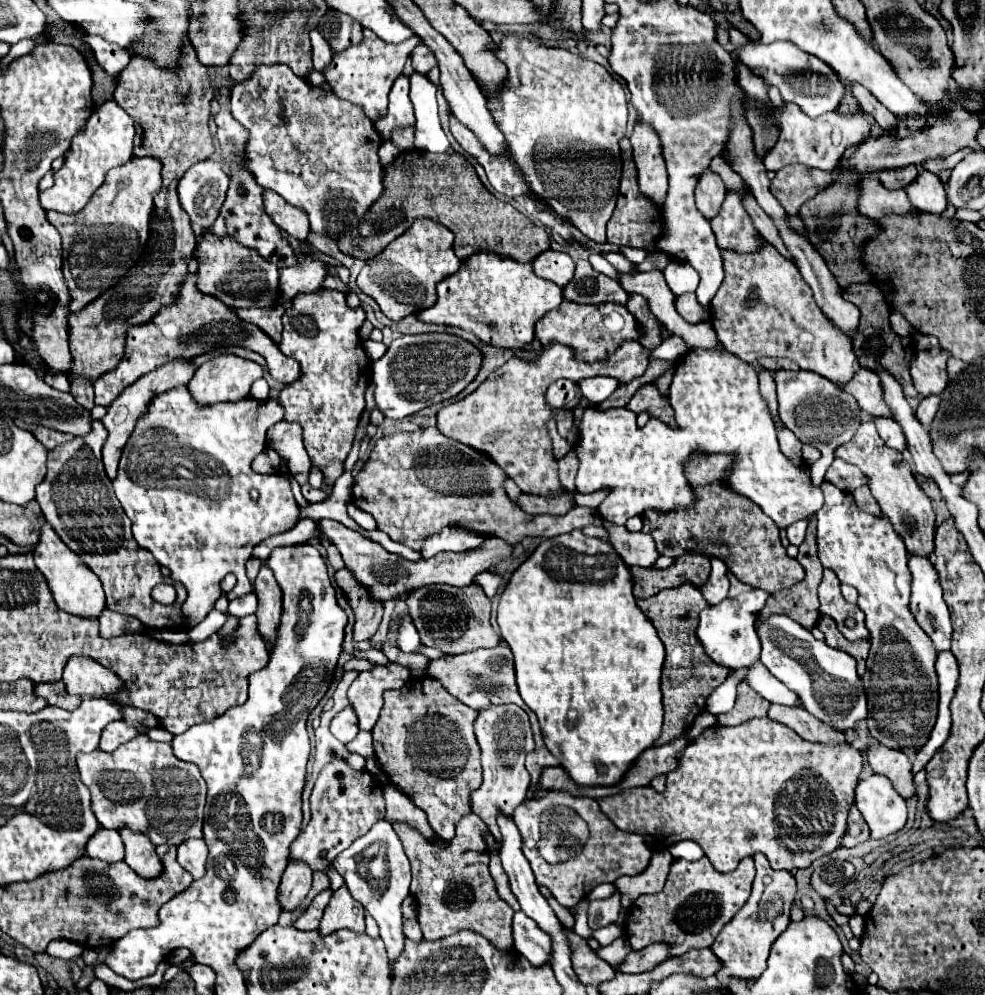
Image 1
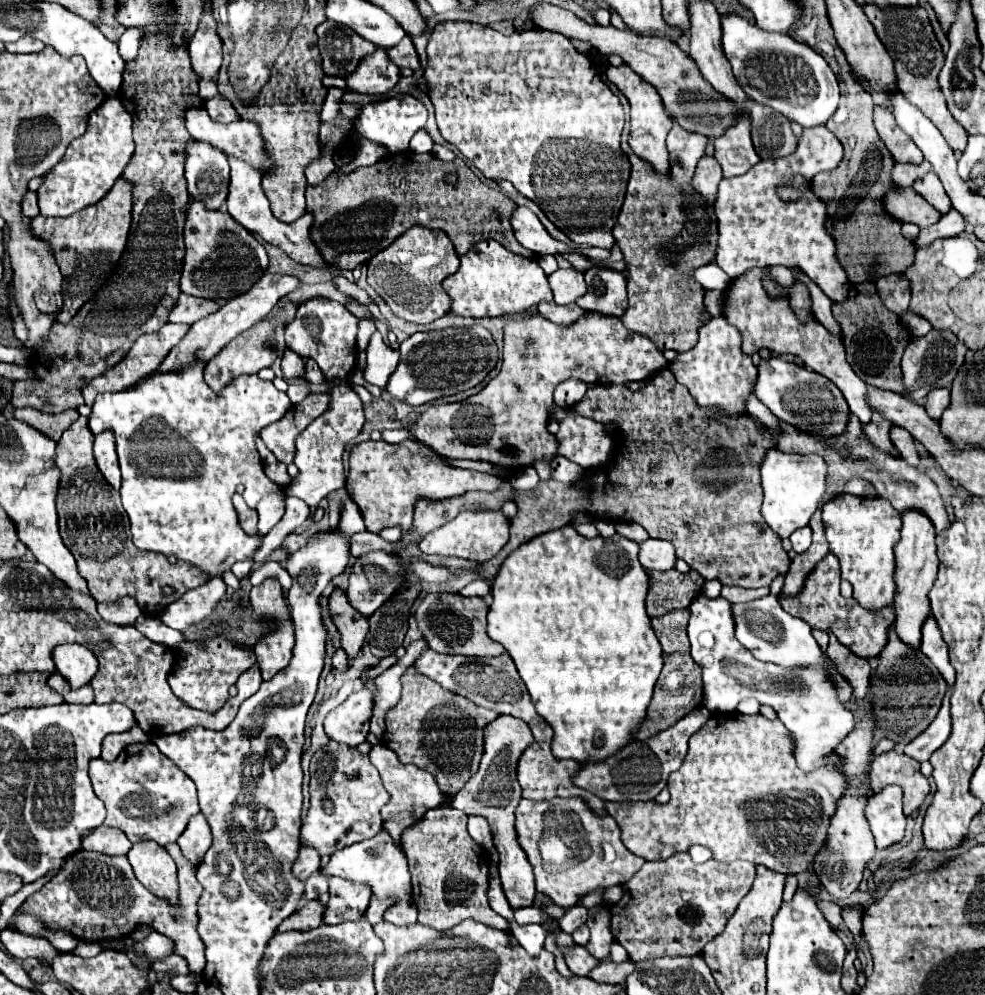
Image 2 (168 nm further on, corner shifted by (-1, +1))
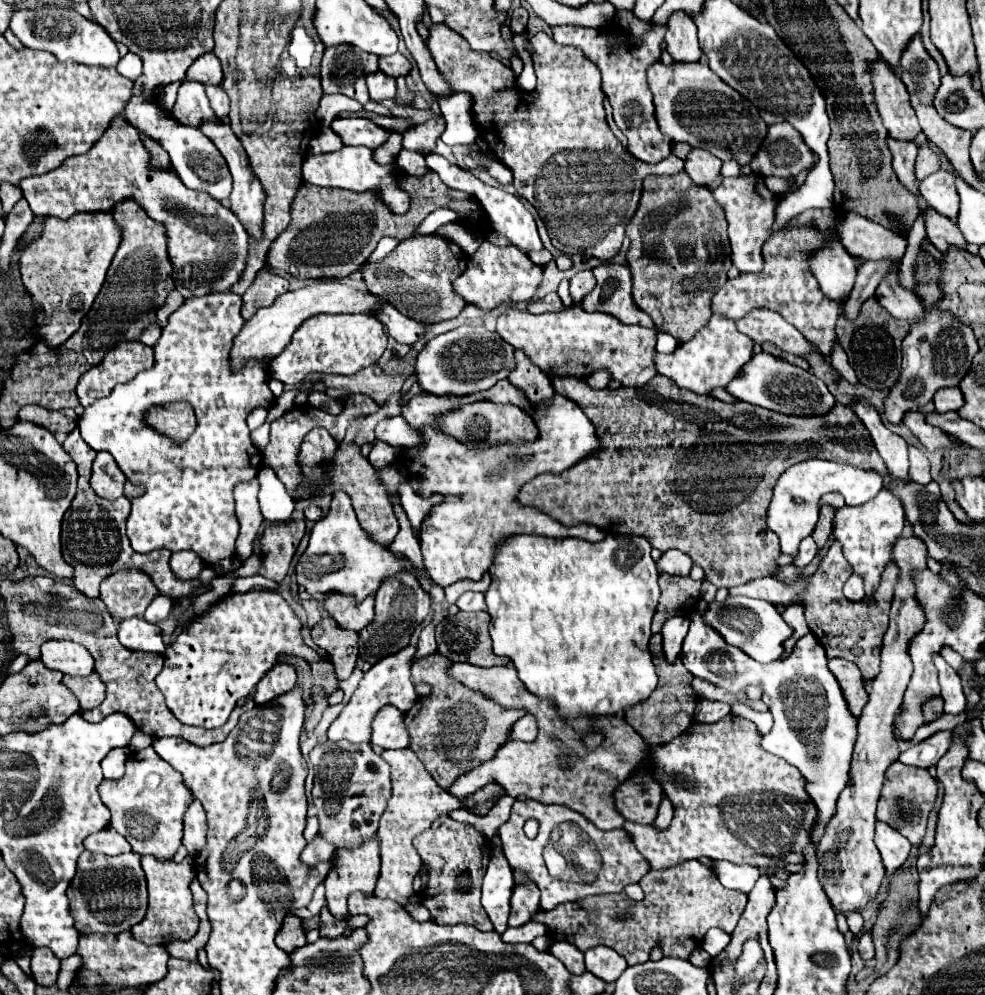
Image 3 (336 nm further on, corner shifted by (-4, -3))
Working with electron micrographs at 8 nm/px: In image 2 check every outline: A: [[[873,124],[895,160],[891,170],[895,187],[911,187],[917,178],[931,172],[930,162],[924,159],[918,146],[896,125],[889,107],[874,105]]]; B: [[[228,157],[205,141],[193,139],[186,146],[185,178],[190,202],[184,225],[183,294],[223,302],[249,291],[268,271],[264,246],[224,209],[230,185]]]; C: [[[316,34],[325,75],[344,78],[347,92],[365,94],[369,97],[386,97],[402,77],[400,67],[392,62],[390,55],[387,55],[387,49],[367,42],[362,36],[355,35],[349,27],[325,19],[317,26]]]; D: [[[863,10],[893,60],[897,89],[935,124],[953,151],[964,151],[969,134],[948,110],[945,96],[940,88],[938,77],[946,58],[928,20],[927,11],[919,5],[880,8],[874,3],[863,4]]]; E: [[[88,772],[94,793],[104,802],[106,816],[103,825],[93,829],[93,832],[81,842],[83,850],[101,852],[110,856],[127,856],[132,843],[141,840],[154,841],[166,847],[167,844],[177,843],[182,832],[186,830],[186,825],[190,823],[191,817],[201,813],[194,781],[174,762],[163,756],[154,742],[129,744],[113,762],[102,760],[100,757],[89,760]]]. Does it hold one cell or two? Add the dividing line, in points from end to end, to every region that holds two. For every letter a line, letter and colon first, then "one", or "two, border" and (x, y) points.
A: two, border (924, 160), (919, 163), (895, 163)
B: two, border (191, 199), (197, 199), (207, 208), (223, 208)
C: two, border (376, 47), (371, 54), (368, 54), (351, 72), (343, 77)
D: one
E: two, border (103, 825), (120, 830), (132, 842)

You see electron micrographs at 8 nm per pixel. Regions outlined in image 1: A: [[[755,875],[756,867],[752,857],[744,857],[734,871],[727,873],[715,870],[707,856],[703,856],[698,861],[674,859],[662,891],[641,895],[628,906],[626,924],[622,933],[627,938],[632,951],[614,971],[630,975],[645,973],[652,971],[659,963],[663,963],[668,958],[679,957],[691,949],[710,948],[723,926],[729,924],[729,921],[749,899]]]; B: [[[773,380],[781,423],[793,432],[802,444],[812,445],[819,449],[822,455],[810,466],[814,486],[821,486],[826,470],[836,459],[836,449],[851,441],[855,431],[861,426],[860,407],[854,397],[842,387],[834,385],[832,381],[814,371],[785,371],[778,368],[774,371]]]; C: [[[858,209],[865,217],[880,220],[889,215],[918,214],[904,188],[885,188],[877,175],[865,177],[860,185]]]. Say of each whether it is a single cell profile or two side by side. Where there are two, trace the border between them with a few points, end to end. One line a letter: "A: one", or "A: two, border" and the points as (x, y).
A: two, border (632, 951), (652, 943), (663, 943), (666, 946), (666, 955), (668, 957)
B: one
C: one

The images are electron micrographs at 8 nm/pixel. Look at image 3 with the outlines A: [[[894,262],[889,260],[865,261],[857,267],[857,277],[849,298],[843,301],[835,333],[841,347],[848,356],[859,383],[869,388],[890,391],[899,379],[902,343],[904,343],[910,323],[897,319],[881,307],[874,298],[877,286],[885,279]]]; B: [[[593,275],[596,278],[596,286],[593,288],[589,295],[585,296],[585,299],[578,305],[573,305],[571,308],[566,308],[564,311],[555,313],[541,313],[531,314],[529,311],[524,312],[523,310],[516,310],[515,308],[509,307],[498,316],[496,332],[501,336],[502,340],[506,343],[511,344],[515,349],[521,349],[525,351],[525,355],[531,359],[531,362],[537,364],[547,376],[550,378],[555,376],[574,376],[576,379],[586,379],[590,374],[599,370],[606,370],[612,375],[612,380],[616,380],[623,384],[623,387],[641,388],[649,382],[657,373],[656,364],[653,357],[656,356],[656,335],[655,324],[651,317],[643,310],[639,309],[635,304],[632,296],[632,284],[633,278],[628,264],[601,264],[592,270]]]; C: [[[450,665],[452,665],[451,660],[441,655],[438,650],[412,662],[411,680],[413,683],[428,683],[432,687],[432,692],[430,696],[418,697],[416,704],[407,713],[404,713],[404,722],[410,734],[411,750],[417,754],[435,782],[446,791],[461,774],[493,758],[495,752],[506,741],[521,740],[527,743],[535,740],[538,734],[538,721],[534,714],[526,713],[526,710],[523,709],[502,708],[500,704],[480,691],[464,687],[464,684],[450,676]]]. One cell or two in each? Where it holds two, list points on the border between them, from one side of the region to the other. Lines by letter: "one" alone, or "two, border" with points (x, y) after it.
A: two, border (873, 297), (869, 298), (861, 306), (858, 315), (853, 320), (846, 319), (841, 313)
B: two, border (578, 304), (587, 311), (603, 311), (608, 313), (623, 323), (643, 325), (654, 329)
C: two, border (525, 712), (512, 726), (508, 736), (509, 739)

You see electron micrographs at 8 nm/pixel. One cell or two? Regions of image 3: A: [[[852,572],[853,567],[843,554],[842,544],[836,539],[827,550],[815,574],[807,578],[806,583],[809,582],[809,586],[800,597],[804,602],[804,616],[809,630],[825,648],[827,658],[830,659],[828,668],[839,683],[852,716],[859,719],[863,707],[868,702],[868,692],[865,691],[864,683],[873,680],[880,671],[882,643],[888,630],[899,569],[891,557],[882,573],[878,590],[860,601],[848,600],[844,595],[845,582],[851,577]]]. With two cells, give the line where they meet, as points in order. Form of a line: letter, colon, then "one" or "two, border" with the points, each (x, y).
A: two, border (830, 659), (832, 657), (841, 657), (850, 660), (860, 671), (861, 679), (864, 682)

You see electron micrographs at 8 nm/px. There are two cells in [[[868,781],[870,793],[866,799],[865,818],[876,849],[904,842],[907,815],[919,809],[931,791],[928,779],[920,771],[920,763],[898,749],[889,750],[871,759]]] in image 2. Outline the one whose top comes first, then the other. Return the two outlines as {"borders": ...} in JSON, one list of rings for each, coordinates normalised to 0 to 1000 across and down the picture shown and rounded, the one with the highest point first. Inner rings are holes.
{"borders":[[[[912,753],[884,763],[881,785],[886,797],[904,788],[916,792],[920,819],[933,813],[945,795],[942,783],[934,775],[934,767]]],[[[901,789],[891,796],[883,796],[879,803],[878,822],[885,835],[889,853],[899,852],[906,848],[918,846],[919,833],[921,832],[921,819],[917,816],[917,795],[911,789]]]]}

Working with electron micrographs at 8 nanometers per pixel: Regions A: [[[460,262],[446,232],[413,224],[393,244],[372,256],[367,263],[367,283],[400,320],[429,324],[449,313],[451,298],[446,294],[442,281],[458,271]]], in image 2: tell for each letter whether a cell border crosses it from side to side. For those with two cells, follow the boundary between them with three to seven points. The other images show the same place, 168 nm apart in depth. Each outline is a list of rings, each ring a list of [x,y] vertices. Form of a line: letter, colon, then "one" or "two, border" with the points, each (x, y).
A: one

